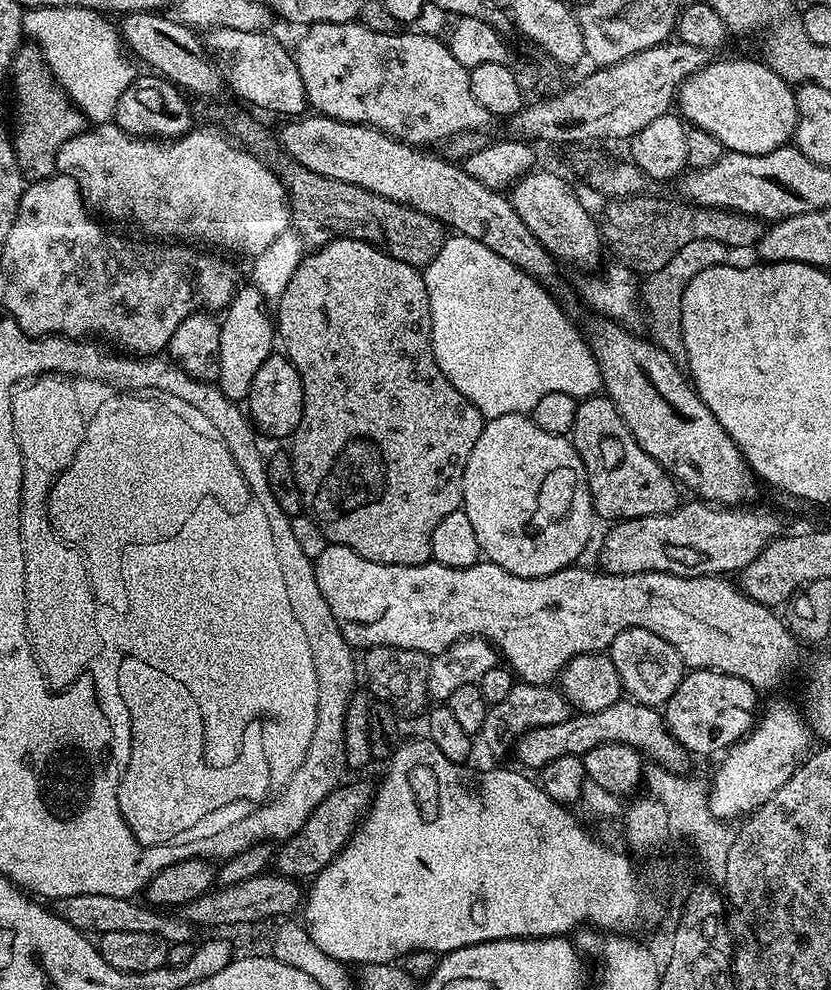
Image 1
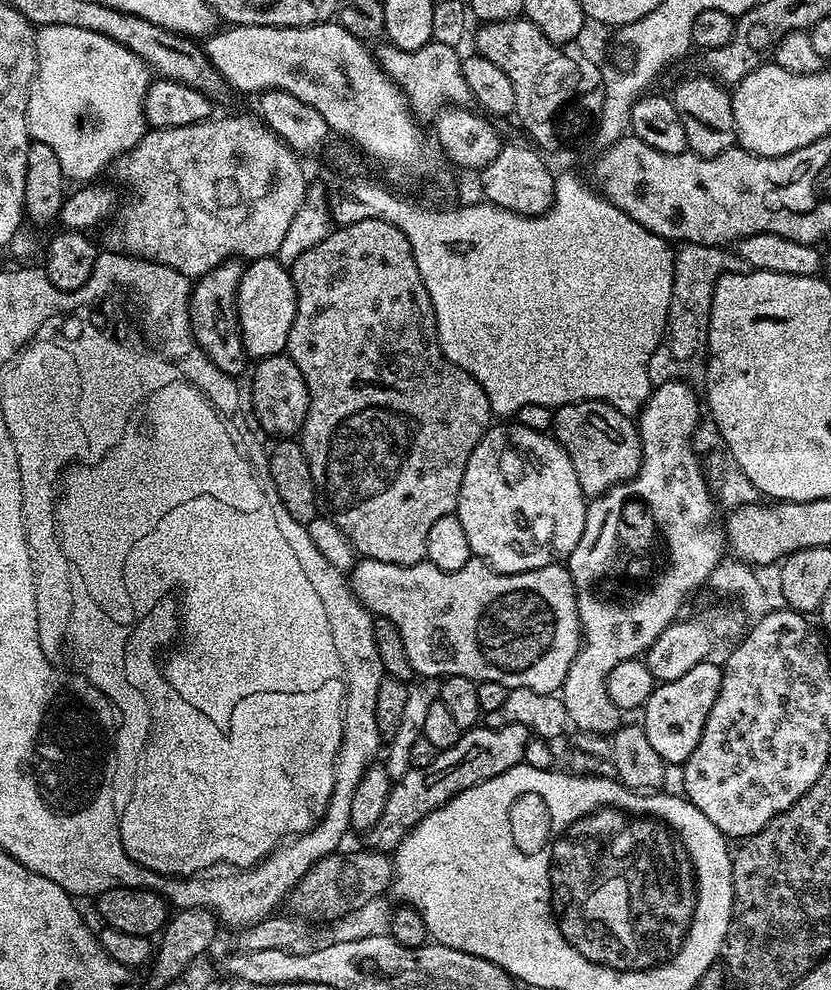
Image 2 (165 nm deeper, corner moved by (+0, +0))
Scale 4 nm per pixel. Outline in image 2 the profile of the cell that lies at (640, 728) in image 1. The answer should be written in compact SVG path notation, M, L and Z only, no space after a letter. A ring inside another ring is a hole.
M507 724L501 728L477 726L461 731L454 746L439 749L431 762L412 766L403 778L393 783L382 815L366 833L367 847L374 852L391 853L426 814L450 802L462 790L498 778L498 774L506 774L506 770L524 763L529 739L528 728L521 724Z

